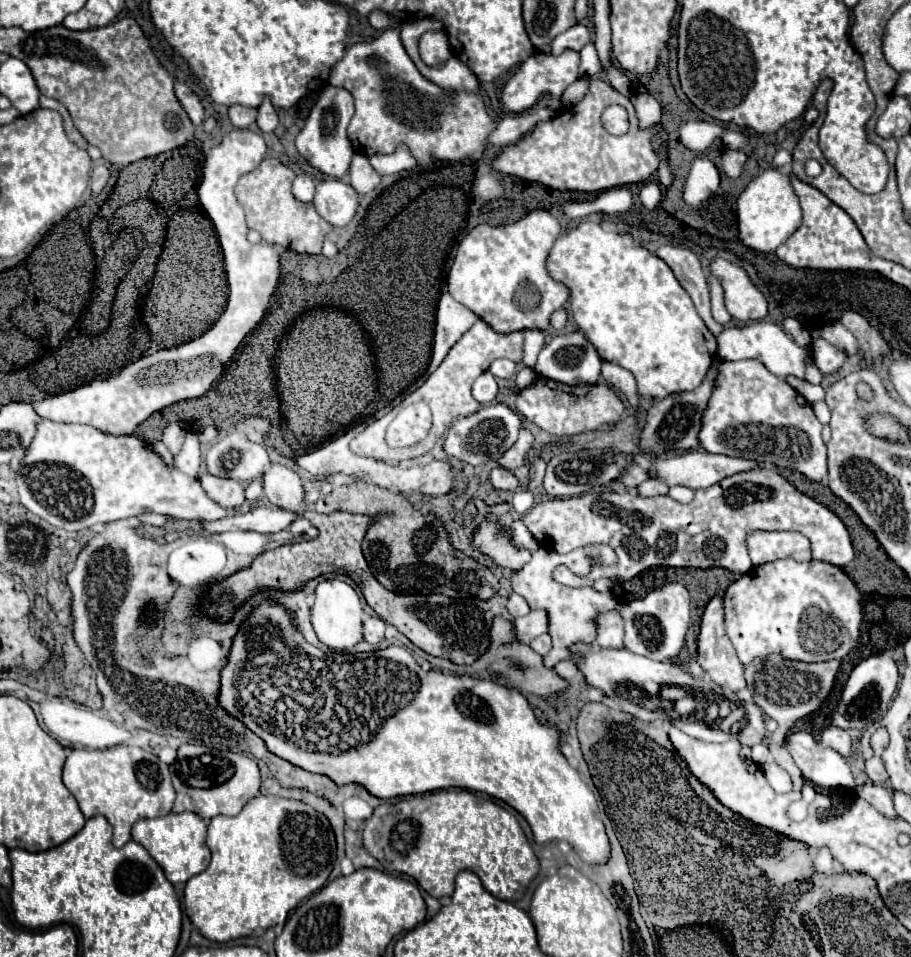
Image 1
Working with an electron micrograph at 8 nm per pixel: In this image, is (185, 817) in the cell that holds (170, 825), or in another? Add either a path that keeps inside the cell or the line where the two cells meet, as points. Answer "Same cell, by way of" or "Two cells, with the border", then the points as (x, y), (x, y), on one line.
Same cell, by way of (177, 817)

